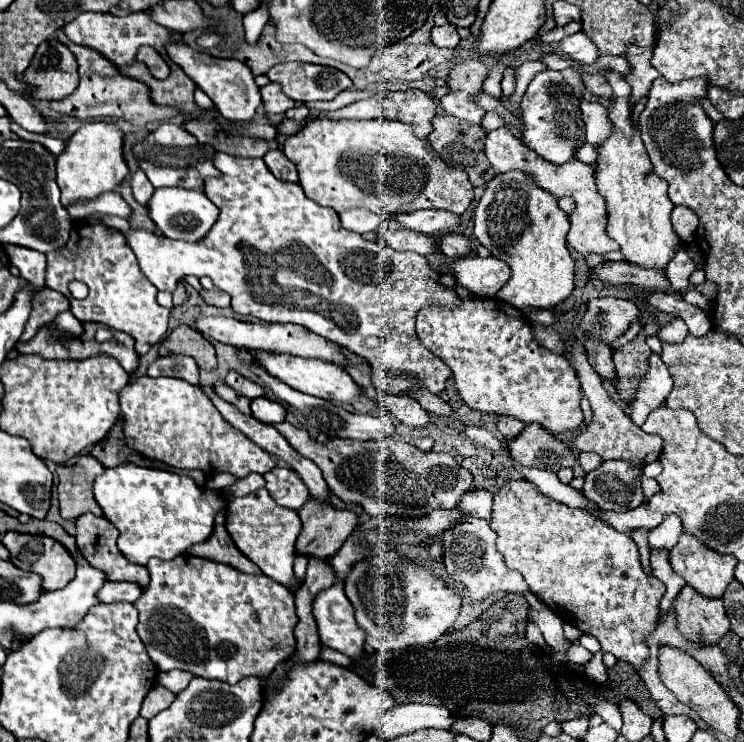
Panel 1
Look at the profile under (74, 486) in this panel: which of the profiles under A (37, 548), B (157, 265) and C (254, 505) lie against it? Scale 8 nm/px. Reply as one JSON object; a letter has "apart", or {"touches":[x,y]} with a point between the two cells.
{"A":"apart","B":"apart","C":"apart"}

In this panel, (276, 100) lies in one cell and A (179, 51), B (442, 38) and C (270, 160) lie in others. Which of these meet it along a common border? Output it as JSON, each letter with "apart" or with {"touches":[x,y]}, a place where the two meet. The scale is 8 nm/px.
{"A":{"touches":[261,97]},"B":"apart","C":"apart"}

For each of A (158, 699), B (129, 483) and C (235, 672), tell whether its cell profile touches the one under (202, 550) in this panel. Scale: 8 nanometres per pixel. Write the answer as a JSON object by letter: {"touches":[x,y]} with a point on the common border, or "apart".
{"A":"apart","B":{"touches":[210,533]},"C":{"touches":[223,562]}}

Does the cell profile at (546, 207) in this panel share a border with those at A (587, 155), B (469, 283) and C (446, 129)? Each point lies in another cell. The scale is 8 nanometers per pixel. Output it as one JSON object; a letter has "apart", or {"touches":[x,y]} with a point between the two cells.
{"A":"apart","B":{"touches":[507,267]},"C":{"touches":[490,179]}}

